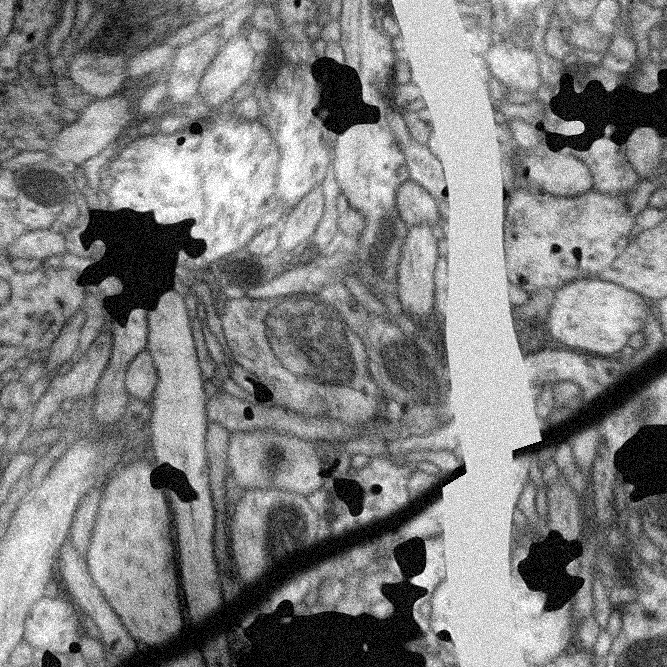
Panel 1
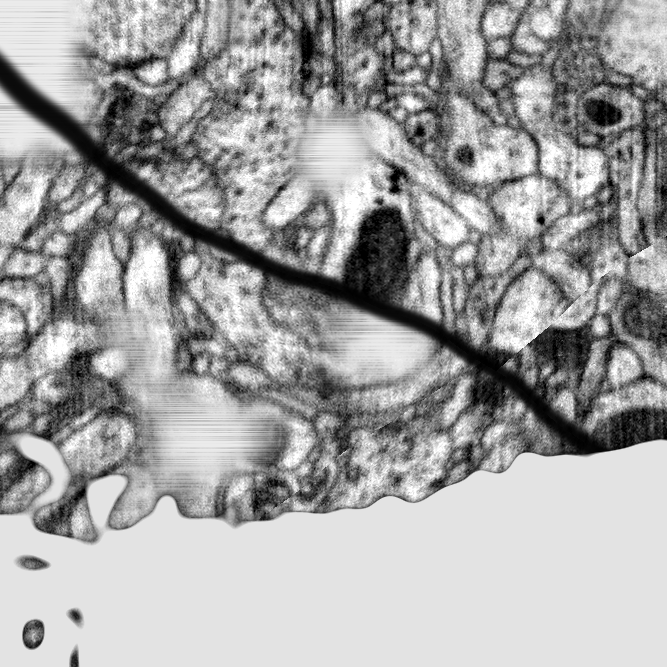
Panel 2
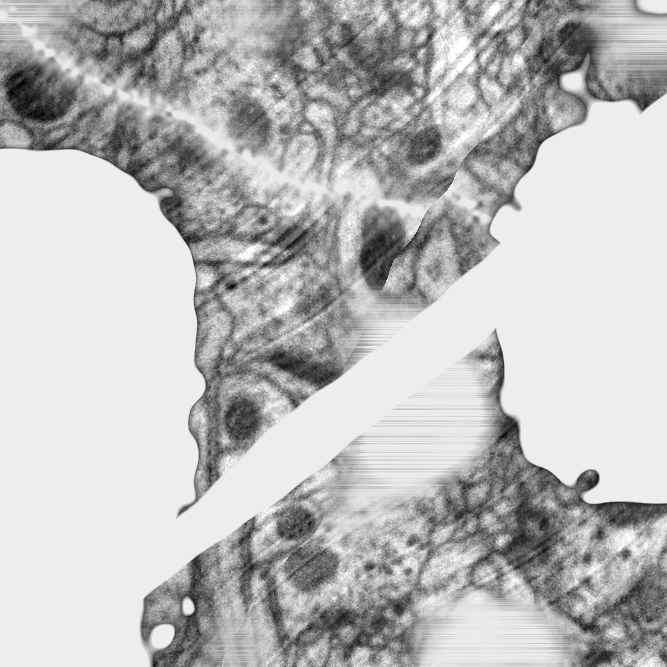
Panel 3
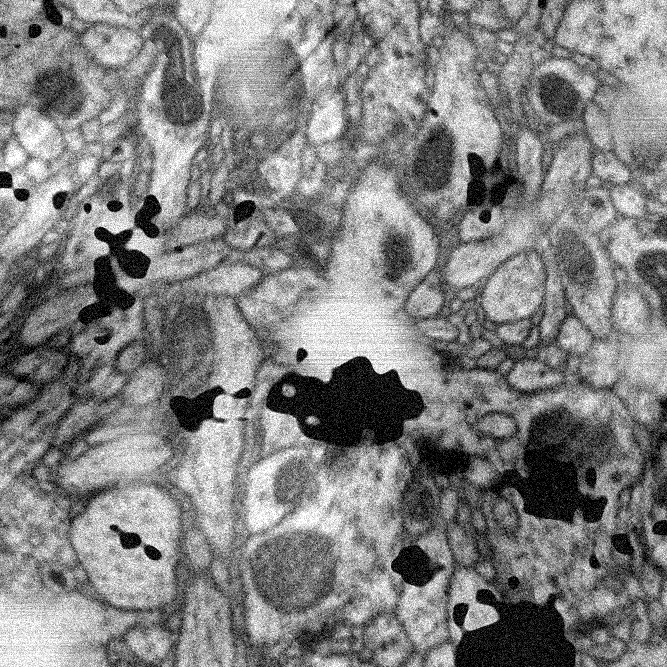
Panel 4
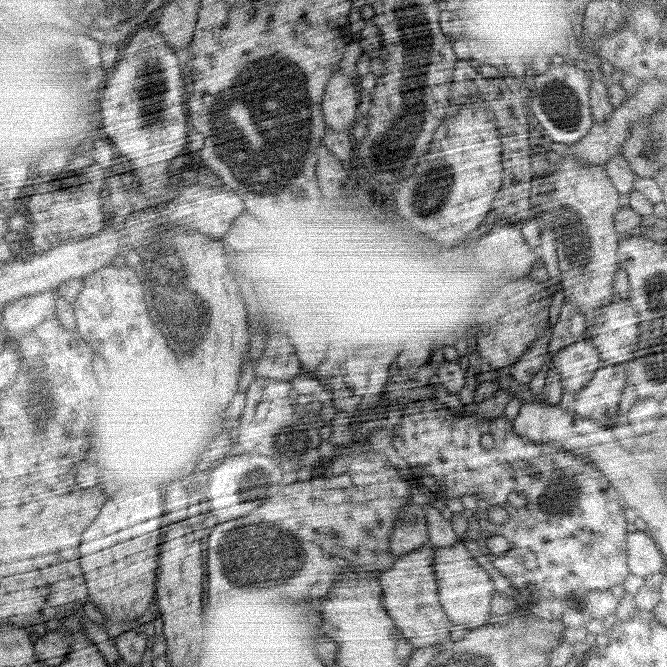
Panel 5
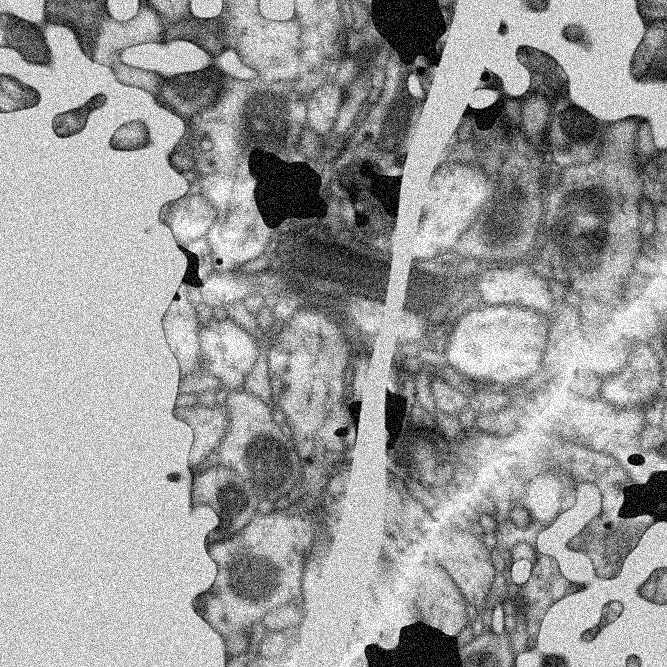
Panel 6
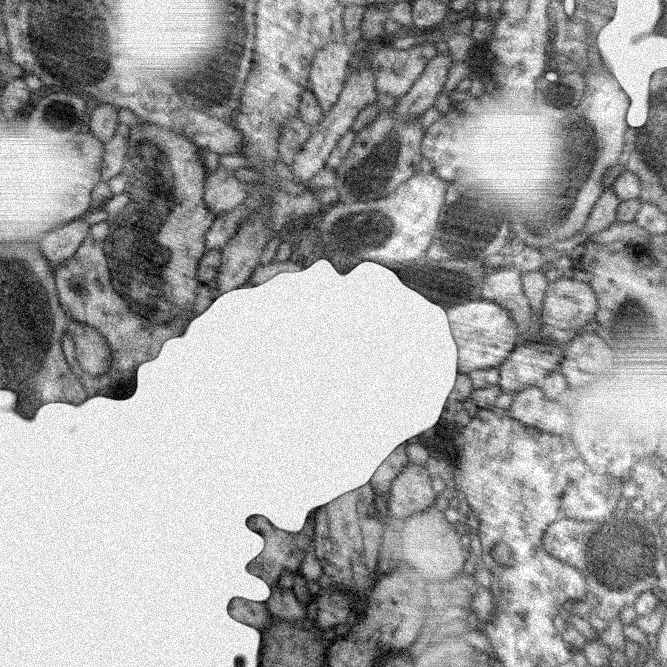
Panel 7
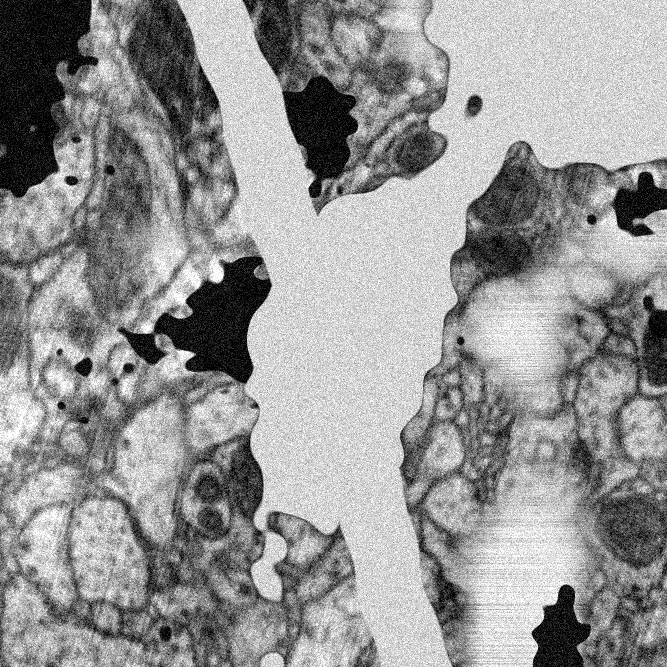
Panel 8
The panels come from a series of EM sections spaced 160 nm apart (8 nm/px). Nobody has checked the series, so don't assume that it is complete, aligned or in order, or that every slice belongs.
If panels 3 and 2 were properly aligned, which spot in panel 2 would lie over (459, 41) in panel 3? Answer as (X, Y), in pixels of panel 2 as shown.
(468, 64)

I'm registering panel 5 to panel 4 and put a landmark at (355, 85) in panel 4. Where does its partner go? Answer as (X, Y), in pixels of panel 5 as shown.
(372, 97)

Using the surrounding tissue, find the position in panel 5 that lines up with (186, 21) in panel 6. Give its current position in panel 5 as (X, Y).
(190, 17)

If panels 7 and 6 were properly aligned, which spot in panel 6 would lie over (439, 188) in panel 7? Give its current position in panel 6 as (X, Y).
(456, 190)

